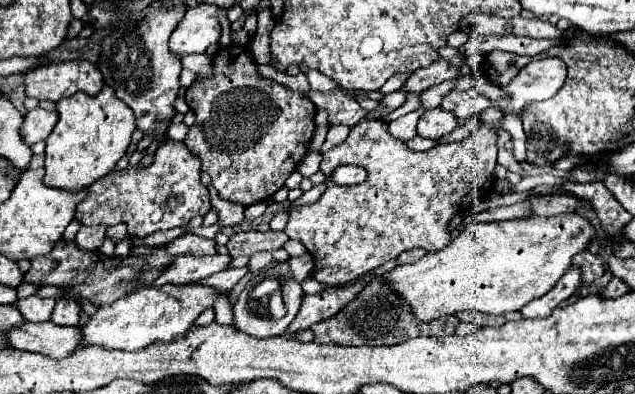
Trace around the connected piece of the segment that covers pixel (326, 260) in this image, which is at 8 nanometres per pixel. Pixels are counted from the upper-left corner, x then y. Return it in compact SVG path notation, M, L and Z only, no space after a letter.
M363 121L355 125L349 137L323 153L321 171L329 177L337 165L357 165L367 169L367 179L359 185L327 185L327 191L311 205L303 205L299 209L289 211L289 223L285 233L291 239L299 239L307 251L313 255L315 271L313 277L319 283L327 285L343 285L391 259L397 259L403 251L409 249L425 249L427 253L435 253L449 245L449 229L447 223L463 209L475 203L477 195L487 193L491 189L493 169L497 163L497 133L489 125L481 123L481 127L467 139L457 143L443 143L429 151L411 151L407 145L387 133L387 125L381 121Z

